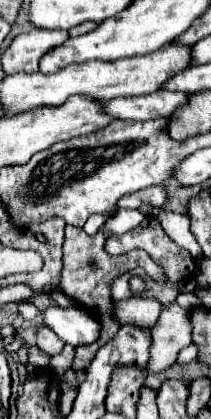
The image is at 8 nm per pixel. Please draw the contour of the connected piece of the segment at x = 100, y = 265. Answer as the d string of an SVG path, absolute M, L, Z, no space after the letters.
M65 227L65 241L63 241L63 271L61 271L61 281L59 281L59 291L73 297L79 307L87 307L87 309L99 309L101 315L99 315L99 323L101 323L101 337L93 343L93 345L87 345L87 347L77 347L75 349L75 359L73 359L73 369L85 369L91 359L95 357L97 349L101 345L105 345L117 331L119 331L119 323L109 315L111 311L111 305L113 305L113 299L109 297L109 283L135 269L135 267L145 267L147 275L155 277L157 281L163 279L163 271L157 263L151 261L151 257L145 253L145 251L129 251L125 255L119 255L119 257L113 257L109 253L105 253L103 249L103 243L105 243L105 233L95 233L95 235L87 235L83 229L79 227Z

